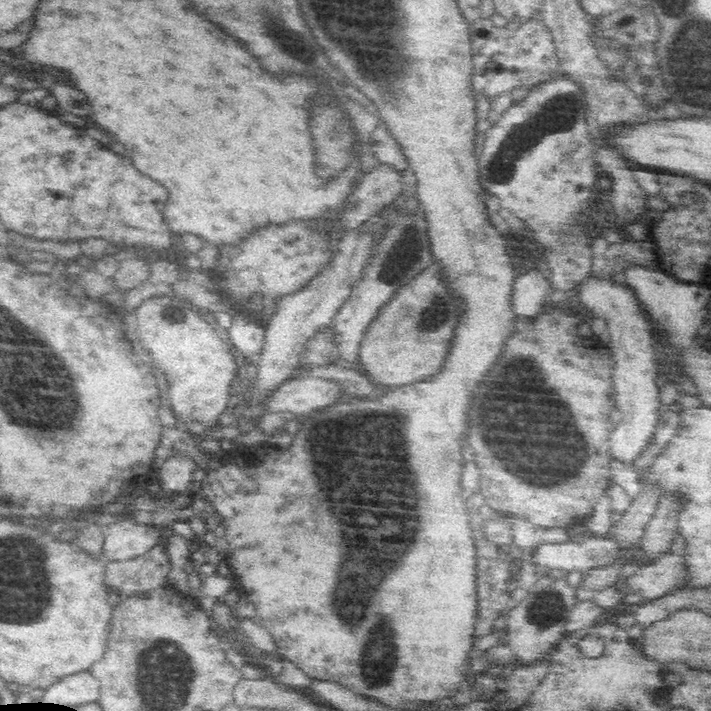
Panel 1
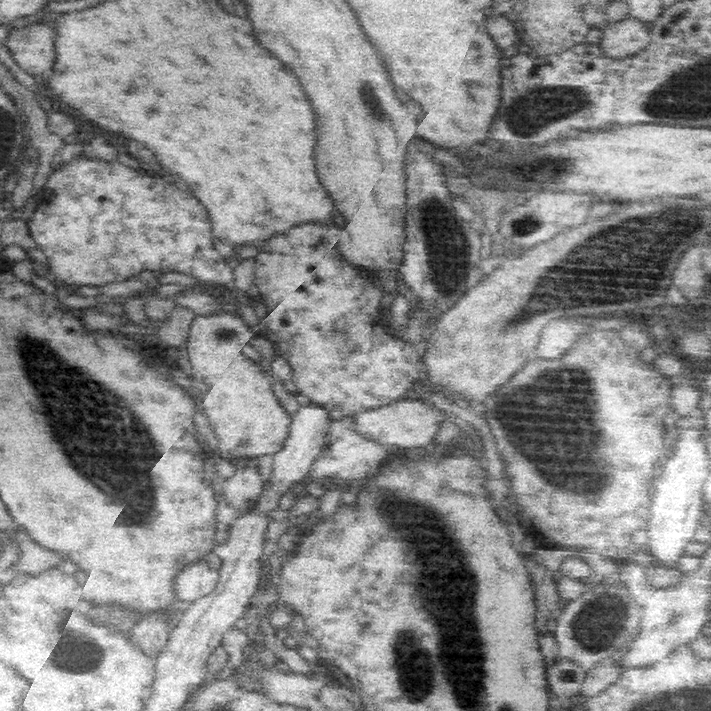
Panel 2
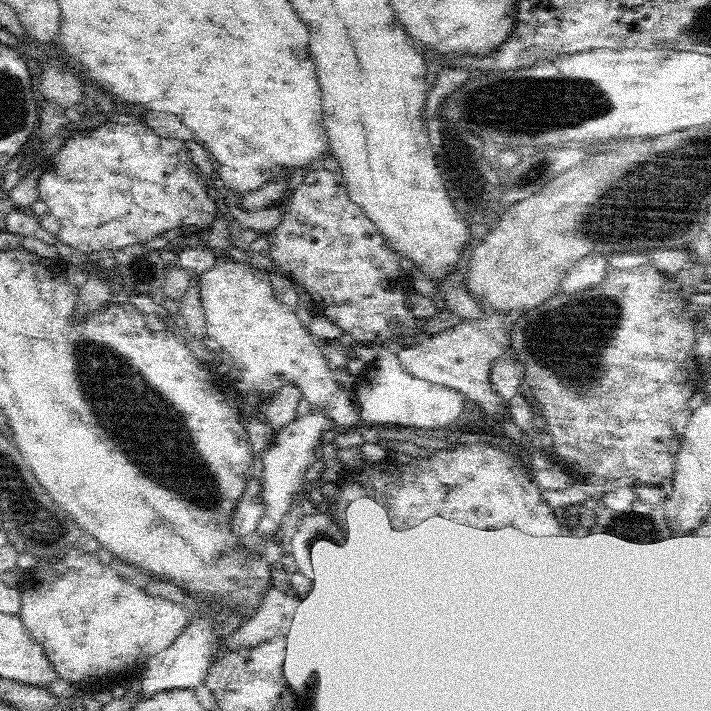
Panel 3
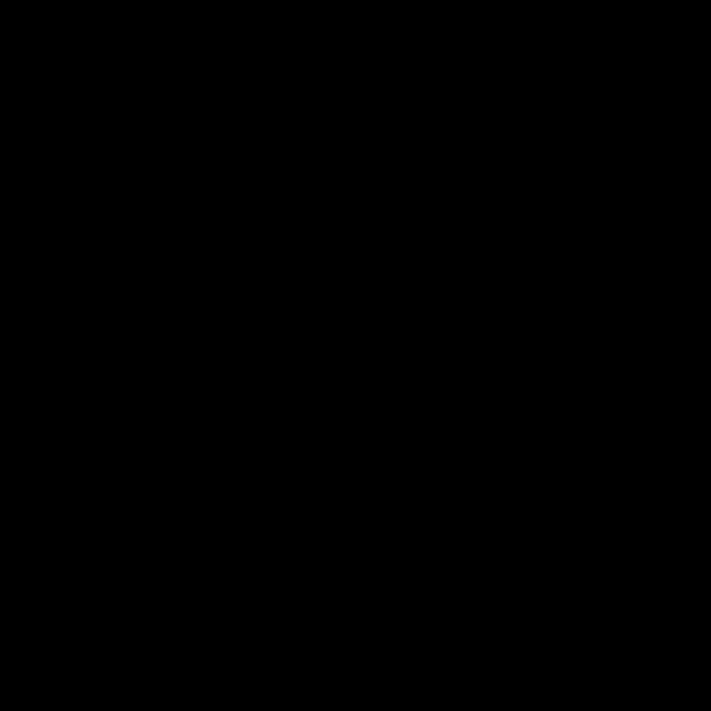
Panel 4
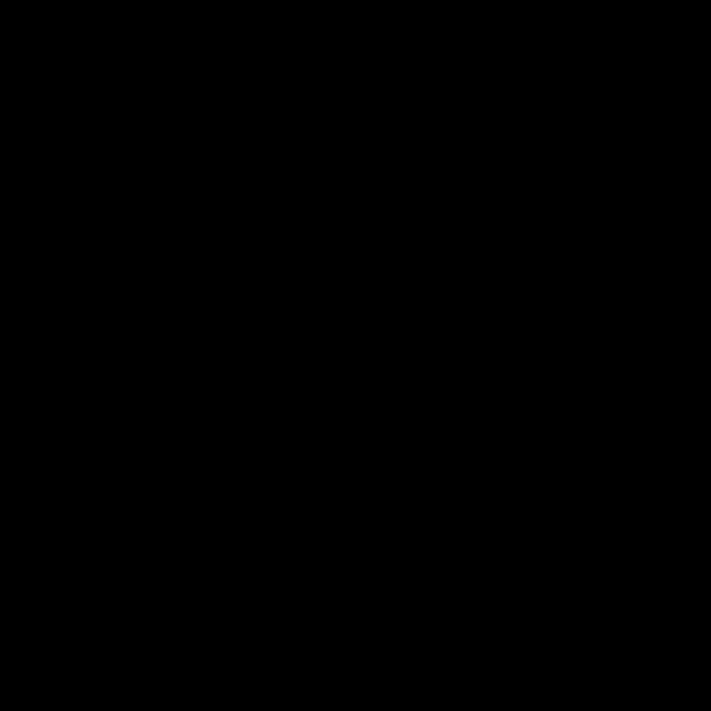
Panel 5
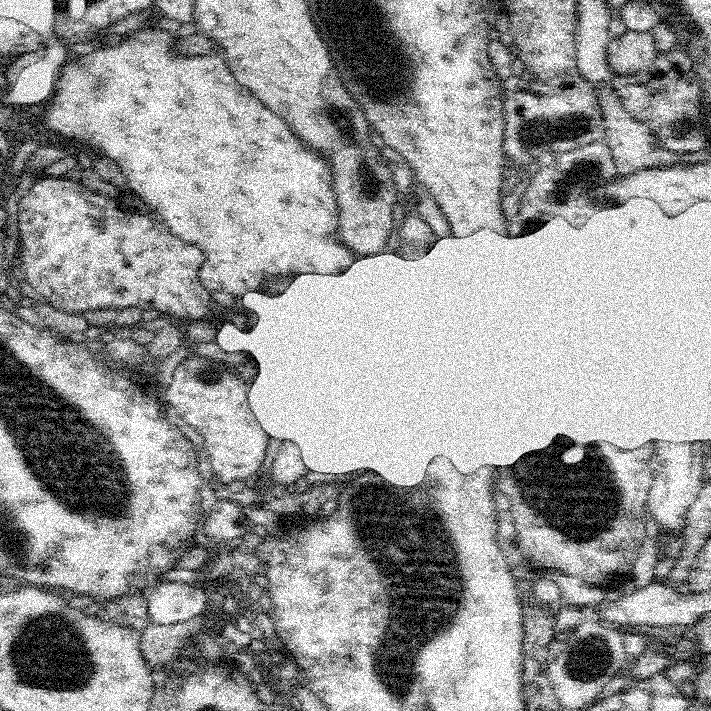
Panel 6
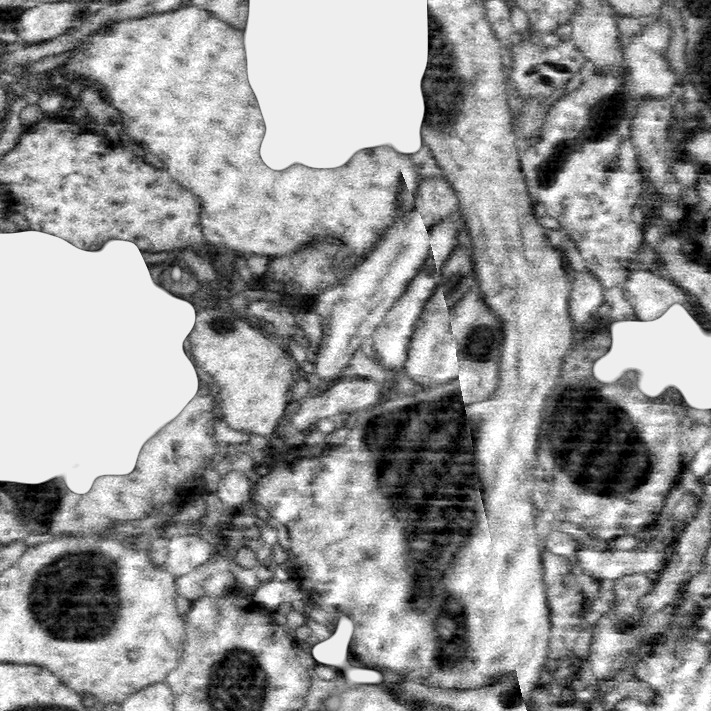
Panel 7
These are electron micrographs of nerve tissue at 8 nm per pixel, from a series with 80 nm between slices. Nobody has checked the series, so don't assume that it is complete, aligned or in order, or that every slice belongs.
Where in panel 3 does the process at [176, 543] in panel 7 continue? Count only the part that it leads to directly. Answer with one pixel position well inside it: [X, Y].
[250, 509]

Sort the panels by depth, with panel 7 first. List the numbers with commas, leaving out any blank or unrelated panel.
7, 1, 6, 2, 3

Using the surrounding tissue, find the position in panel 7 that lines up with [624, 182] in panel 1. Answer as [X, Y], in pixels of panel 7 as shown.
[669, 185]

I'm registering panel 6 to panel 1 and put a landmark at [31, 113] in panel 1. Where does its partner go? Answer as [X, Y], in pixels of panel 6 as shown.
[63, 180]

